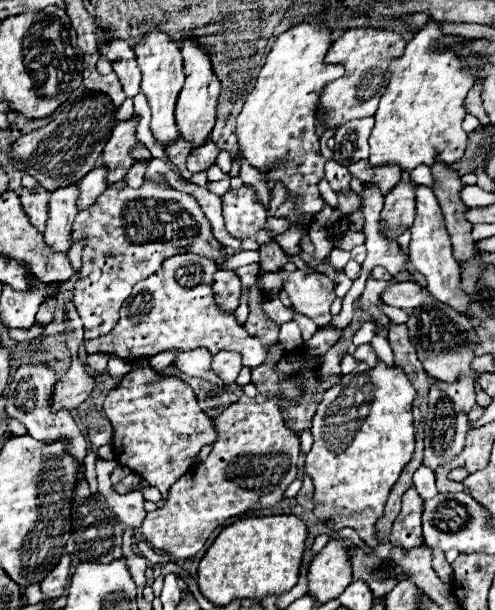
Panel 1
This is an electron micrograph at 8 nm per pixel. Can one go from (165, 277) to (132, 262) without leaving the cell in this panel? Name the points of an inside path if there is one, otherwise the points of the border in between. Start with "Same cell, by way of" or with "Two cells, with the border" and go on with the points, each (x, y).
Two cells, with the border (101, 336), (110, 333), (118, 323), (120, 308), (130, 297), (133, 287), (138, 282), (155, 274), (166, 260)

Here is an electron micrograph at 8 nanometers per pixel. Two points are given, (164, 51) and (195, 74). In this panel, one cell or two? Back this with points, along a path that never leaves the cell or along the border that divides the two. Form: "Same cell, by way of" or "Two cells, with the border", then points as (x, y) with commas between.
Two cells, with the border (180, 48), (185, 74), (185, 84), (175, 105), (175, 121), (180, 137)

